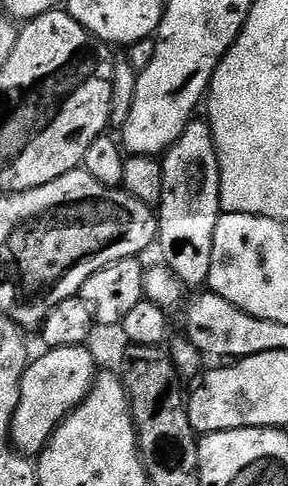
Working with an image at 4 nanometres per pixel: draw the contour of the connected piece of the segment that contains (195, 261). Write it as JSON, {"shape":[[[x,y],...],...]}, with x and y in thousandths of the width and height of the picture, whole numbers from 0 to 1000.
{"shape":[[[674,241],[635,265],[615,296],[587,307],[556,329],[559,412],[538,420],[545,455],[542,506],[559,506],[559,525],[587,558],[628,582],[656,591],[708,593],[726,578],[733,553],[733,504],[747,488],[747,463],[767,432],[767,358],[753,337],[753,311],[740,302],[740,276],[708,243]]]}

